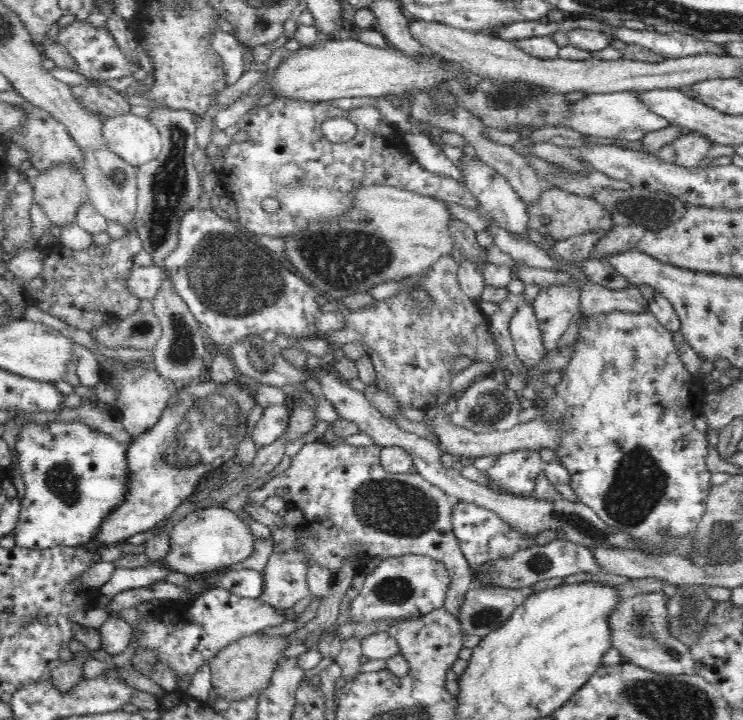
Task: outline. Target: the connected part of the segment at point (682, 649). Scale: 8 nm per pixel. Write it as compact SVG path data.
M663 591L621 598L609 614L611 648L618 650L632 664L649 671L665 675L696 675L697 670L688 644L670 633L666 604L668 596Z

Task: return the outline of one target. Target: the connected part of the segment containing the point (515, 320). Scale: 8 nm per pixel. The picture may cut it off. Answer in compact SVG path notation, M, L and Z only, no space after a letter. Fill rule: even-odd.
M522 304L510 322L510 334L516 350L526 370L533 369L544 360L546 350L533 304Z

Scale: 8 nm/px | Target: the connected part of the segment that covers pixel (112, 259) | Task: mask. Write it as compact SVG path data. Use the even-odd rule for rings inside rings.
M133 229L106 245L92 246L84 250L72 250L60 244L51 233L41 244L44 250L42 272L34 280L24 282L23 290L32 304L42 312L52 315L70 327L89 334L110 324L118 324L124 318L138 312L140 299L128 291L128 276L135 267L133 258L143 248L143 240Z

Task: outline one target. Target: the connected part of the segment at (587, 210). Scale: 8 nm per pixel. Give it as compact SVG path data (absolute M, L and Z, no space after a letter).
M545 186L540 198L527 209L531 228L537 230L543 237L552 238L554 241L596 231L608 232L614 226L611 212L608 212L608 209L592 196L579 196L555 186Z

